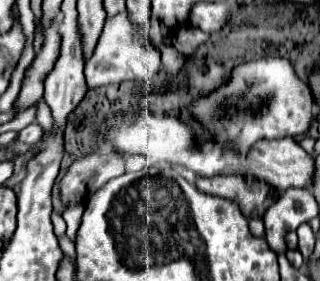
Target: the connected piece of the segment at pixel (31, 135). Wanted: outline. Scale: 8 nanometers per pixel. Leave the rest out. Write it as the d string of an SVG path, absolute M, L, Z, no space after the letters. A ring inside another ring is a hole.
M29 125L29 127L25 127L25 129L19 133L19 141L29 143L29 145L41 141L41 137L43 137L43 129L41 129L41 125Z

